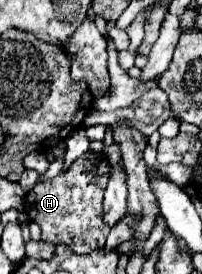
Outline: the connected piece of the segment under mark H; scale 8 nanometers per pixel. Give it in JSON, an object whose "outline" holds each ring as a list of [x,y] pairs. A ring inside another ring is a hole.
{"outline":[[[101,158],[85,162],[77,160],[65,174],[59,174],[47,182],[37,182],[35,188],[25,196],[25,212],[31,222],[37,222],[41,226],[43,242],[65,244],[75,254],[89,254],[105,246],[109,226],[101,222],[101,206],[103,206],[103,192],[111,174],[105,172],[105,178],[101,178],[99,162]],[[79,196],[81,196],[81,210],[71,210],[73,202],[79,200]]]}

